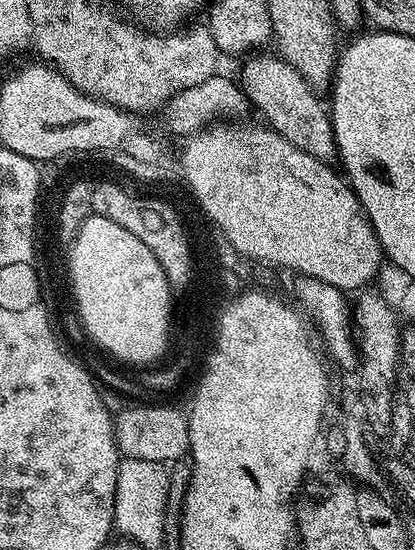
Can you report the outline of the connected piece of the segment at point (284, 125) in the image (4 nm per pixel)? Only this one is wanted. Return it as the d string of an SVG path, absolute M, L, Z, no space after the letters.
M264 53L249 54L240 67L238 82L244 91L244 98L253 108L260 110L259 118L283 139L290 141L290 145L310 153L310 157L318 161L331 164L337 158L336 139L332 136L329 112L316 96L319 94L298 73L298 69L280 58L279 54L260 54Z

